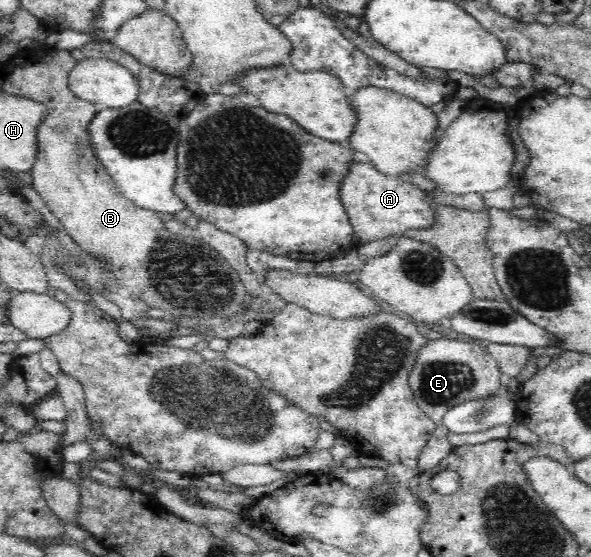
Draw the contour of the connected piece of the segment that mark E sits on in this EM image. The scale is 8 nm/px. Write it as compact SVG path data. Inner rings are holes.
M430 339L428 345L422 349L414 371L410 373L410 388L414 392L417 405L421 407L432 421L436 422L436 431L430 438L422 453L417 457L419 473L428 471L438 465L450 452L453 446L446 440L449 430L443 426L443 417L452 409L458 408L466 401L476 399L490 399L501 393L502 372L499 363L479 344L456 341L456 339Z

